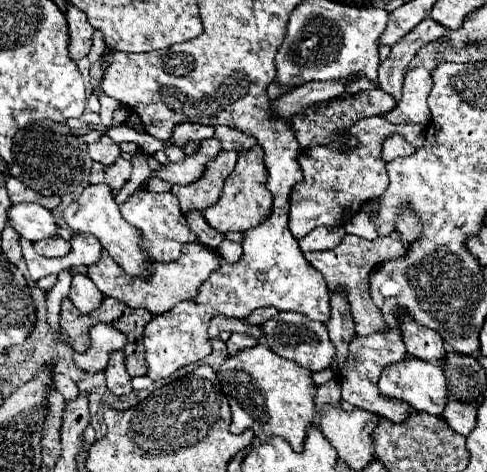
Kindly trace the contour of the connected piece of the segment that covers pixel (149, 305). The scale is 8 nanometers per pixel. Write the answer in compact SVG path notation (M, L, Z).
M185 243L179 259L169 261L169 263L153 263L149 277L135 277L135 275L125 273L111 259L111 255L103 255L99 263L95 263L95 265L91 265L87 269L87 275L91 277L91 281L97 285L97 289L103 295L113 297L117 301L123 301L129 307L143 307L151 315L159 315L159 313L165 313L165 311L173 309L177 303L181 303L185 299L193 299L197 295L201 283L207 281L207 277L217 267L219 267L217 257L205 245L201 245L201 243Z

